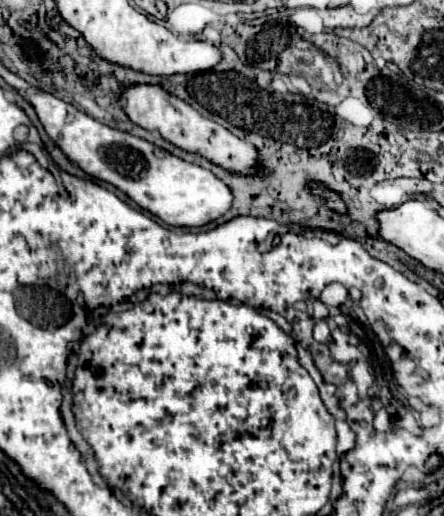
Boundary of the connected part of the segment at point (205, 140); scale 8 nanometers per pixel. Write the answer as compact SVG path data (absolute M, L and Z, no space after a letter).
M133 83L133 85L123 85L121 97L125 99L123 111L131 119L131 123L147 129L147 131L159 131L163 139L171 141L175 147L181 147L185 151L201 153L203 157L211 159L213 163L225 167L227 171L235 173L253 173L255 161L257 161L257 151L249 143L241 141L239 137L231 135L225 127L219 123L199 115L189 103L183 99L169 95L161 85L151 85L151 83Z

